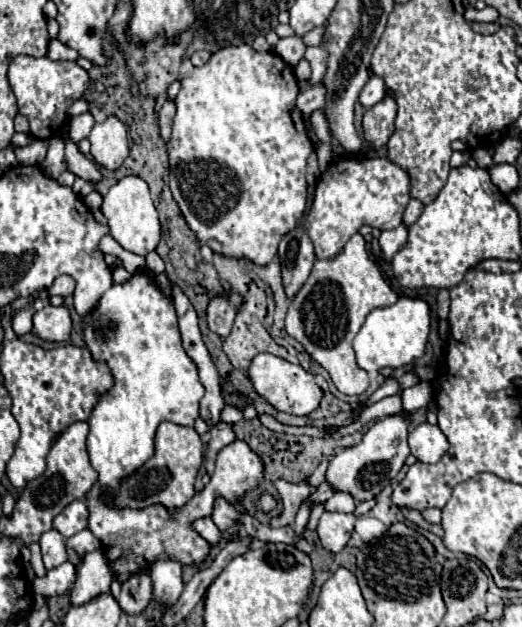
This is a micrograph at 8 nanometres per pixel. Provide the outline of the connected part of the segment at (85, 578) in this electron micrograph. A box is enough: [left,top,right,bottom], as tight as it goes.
[70,551,112,605]

